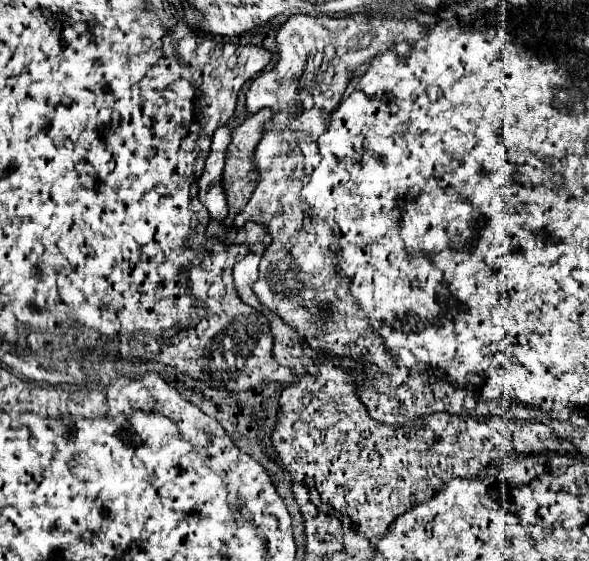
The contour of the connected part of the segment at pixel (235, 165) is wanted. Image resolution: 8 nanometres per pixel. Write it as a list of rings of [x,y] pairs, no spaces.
[[[261,109],[257,113],[253,113],[251,117],[247,117],[235,131],[233,131],[233,143],[229,147],[229,155],[227,155],[227,165],[225,165],[225,173],[223,173],[223,183],[225,183],[225,189],[227,189],[227,195],[229,195],[229,215],[225,217],[225,225],[233,225],[233,219],[235,215],[239,213],[239,209],[243,205],[247,205],[247,199],[251,197],[253,189],[257,187],[257,181],[259,181],[259,171],[253,163],[253,151],[257,147],[257,143],[261,141],[261,135],[263,135],[263,129],[265,125],[271,121],[271,111],[269,109]]]

